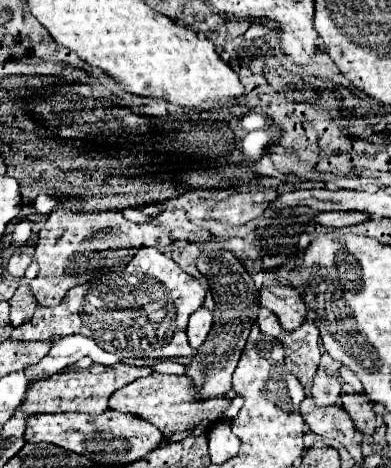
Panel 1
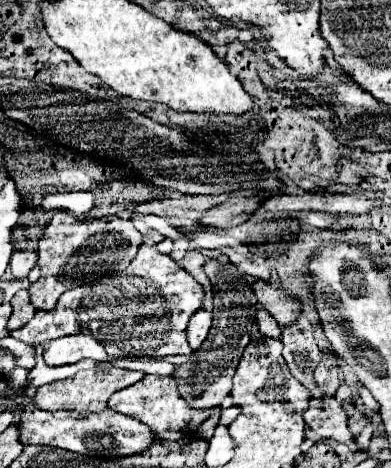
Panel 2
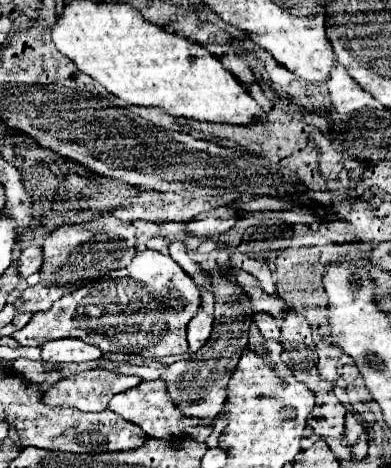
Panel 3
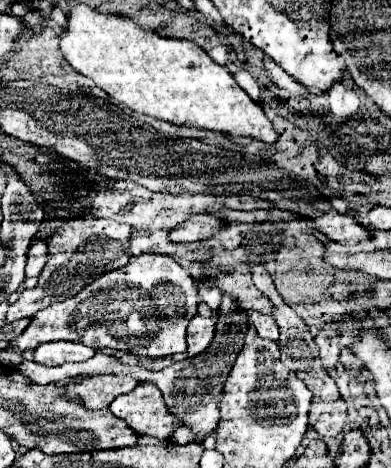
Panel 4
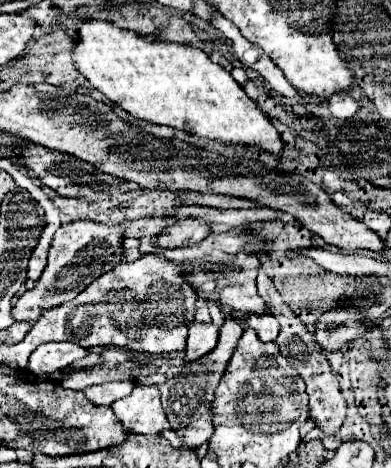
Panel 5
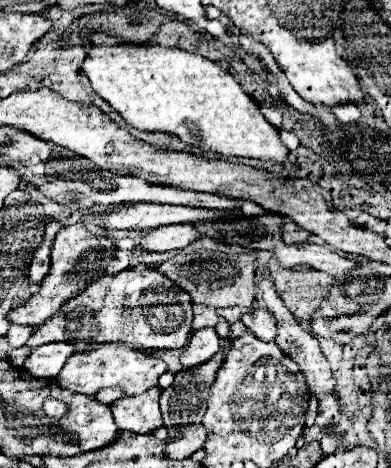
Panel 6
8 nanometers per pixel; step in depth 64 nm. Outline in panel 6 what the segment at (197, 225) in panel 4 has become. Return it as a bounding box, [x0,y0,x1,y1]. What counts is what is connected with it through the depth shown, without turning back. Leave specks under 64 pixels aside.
[140,224,196,252]

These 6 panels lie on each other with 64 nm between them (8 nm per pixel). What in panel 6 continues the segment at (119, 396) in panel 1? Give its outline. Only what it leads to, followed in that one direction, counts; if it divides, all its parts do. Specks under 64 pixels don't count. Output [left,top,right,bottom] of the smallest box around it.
[110,388,162,434]

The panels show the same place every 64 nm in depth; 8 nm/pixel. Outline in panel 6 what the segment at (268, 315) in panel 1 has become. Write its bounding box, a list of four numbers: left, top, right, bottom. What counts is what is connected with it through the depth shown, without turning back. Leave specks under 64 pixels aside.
[240,308,276,342]

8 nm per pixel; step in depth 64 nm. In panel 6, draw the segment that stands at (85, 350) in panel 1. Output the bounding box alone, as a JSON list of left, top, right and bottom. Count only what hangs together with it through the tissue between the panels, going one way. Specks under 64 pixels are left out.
[24,342,74,378]

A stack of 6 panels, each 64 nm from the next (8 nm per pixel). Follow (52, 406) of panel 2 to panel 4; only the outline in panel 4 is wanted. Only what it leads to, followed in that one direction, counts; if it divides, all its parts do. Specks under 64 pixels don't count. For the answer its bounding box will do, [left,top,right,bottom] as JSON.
[66,376,136,410]

